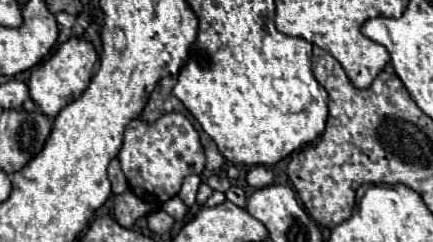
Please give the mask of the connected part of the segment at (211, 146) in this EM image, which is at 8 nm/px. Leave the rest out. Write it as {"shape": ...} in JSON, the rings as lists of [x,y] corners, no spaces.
{"shape":[[[198,126],[196,128],[198,132],[200,132],[200,140],[202,140],[202,146],[204,146],[204,152],[206,152],[206,170],[210,170],[210,172],[214,172],[214,170],[218,170],[220,166],[222,166],[222,162],[224,162],[224,156],[220,154],[220,150],[218,150],[218,146],[214,144],[214,140]]]}

